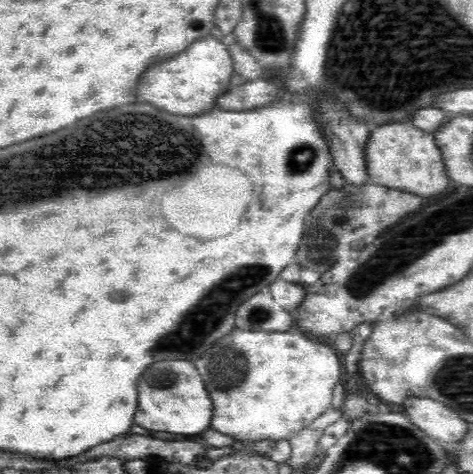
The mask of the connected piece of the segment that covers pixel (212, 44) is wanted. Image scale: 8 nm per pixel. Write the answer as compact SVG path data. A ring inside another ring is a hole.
M202 37L182 54L176 54L174 58L146 70L138 82L136 98L138 102L150 102L180 116L202 114L214 106L214 100L220 96L220 92L230 88L232 70L232 57L226 46L216 37Z

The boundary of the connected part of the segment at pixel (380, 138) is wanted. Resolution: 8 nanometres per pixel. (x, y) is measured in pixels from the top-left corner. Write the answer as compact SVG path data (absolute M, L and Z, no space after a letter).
M386 124L380 128L371 129L370 138L367 139L366 147L363 150L363 162L366 164L366 174L369 182L373 185L381 185L390 189L408 191L418 196L432 196L436 192L442 192L448 186L448 174L442 166L442 152L438 150L438 144L434 142L432 134L422 132L414 124Z

